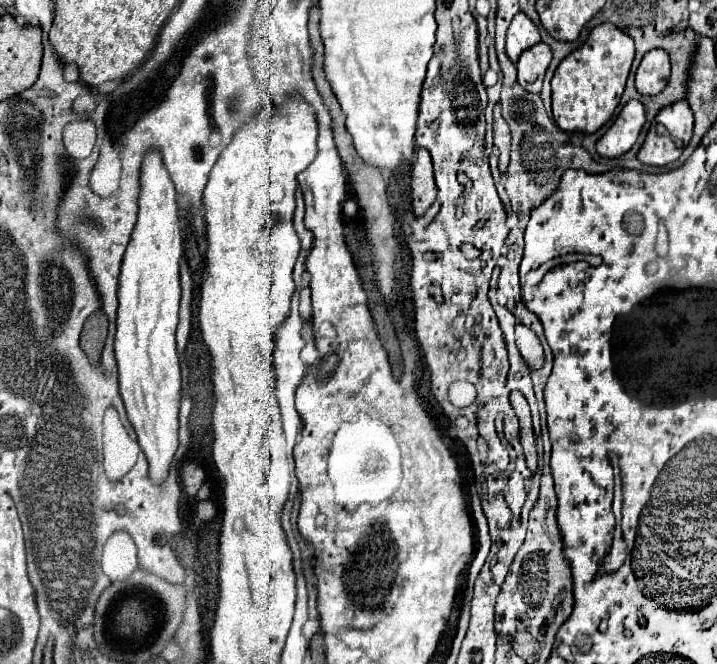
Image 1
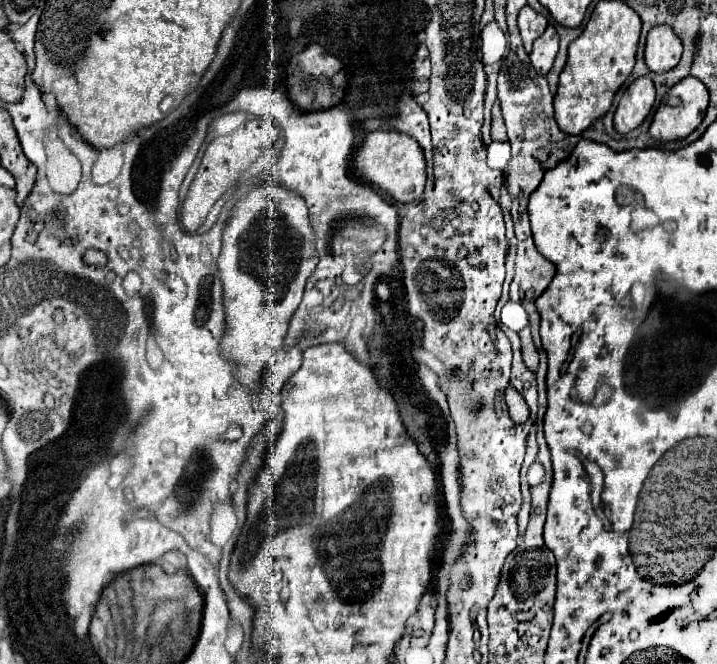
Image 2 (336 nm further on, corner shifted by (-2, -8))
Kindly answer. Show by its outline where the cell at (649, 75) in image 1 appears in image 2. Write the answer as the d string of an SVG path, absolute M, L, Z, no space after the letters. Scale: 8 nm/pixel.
M656 26L646 38L646 64L652 72L666 72L678 64L682 42L670 26Z

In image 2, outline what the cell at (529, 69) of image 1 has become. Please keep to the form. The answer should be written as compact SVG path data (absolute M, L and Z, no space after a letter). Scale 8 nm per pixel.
M548 26L546 32L534 40L534 50L530 52L530 60L536 72L546 76L546 72L554 64L556 54L558 54L558 32L554 26Z

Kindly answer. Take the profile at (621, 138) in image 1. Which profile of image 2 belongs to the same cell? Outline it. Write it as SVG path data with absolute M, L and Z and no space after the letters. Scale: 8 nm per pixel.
M646 76L636 78L626 92L620 98L620 104L616 108L614 114L614 124L616 130L620 134L628 134L630 130L638 128L644 118L648 116L648 112L652 110L656 100L656 90L654 90L654 82Z

